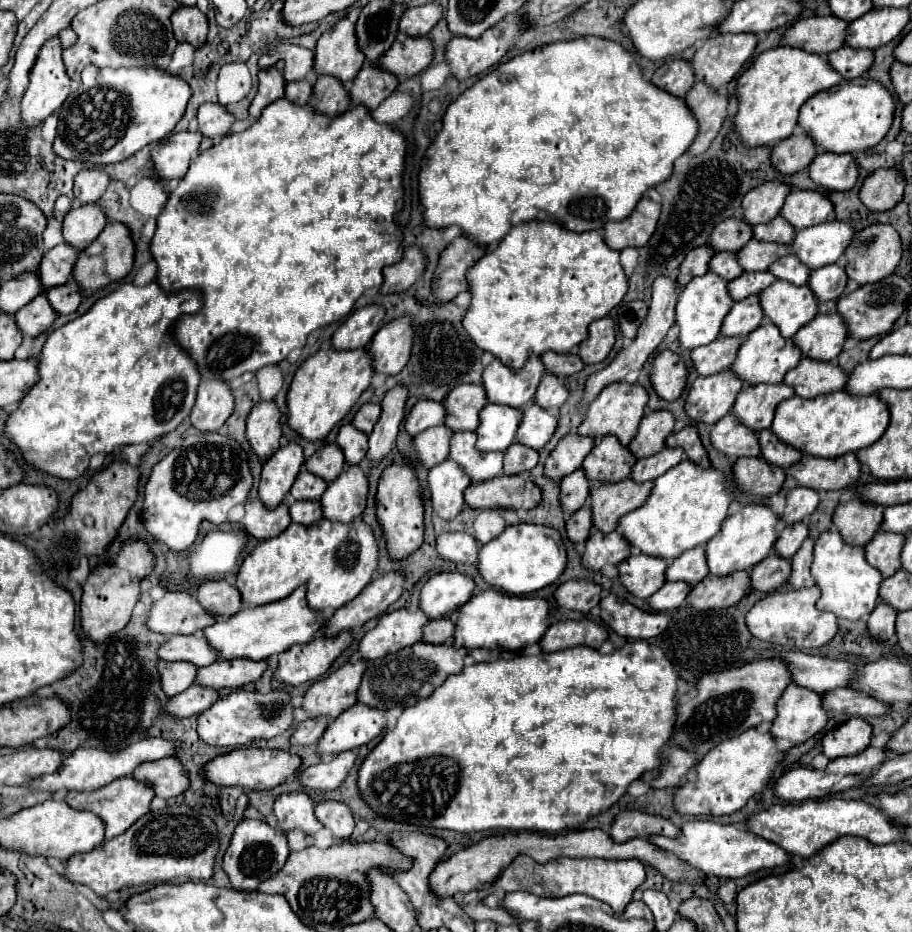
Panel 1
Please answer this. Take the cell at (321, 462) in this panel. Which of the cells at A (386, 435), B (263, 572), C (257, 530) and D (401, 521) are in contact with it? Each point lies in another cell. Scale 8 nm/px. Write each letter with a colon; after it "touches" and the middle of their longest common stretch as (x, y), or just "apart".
A: apart
B: apart
C: apart
D: apart

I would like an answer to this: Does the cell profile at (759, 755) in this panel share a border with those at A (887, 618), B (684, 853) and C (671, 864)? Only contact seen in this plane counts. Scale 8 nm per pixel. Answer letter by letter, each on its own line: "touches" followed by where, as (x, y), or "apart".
A: apart
B: touches (702, 816)
C: apart

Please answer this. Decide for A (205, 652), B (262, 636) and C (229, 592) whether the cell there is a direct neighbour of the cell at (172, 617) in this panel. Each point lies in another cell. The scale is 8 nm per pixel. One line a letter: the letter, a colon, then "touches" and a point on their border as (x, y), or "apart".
A: touches (185, 634)
B: touches (209, 625)
C: touches (202, 606)

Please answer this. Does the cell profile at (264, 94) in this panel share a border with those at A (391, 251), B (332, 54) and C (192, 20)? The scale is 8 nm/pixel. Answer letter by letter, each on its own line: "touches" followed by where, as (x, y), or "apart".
A: touches (269, 104)
B: apart
C: apart

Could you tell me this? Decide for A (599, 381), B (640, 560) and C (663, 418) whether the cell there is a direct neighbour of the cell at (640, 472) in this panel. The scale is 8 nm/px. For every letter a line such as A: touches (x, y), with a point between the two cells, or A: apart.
A: apart
B: apart
C: touches (652, 454)

